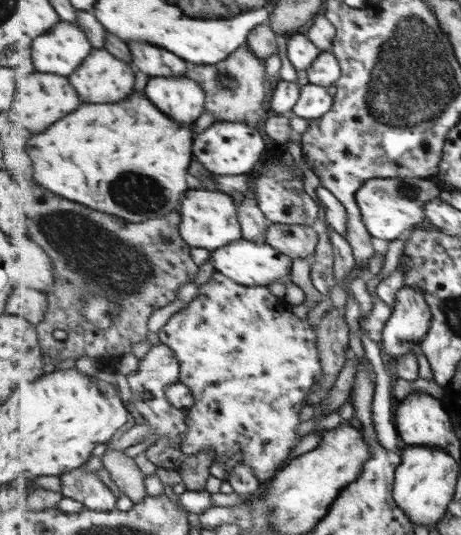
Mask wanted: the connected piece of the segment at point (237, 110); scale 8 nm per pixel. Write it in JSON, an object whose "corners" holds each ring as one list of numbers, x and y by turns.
{"corners":[[248,43,244,44,242,48,238,48,232,55,228,56,226,60,218,64,212,65,196,65,188,66,188,77,200,81,200,85,204,85,207,94,207,111,214,115,216,121,244,121,248,123,250,117,258,117,258,107,262,103,266,103,266,87,264,81,267,78,267,65,263,59,260,59,253,51]]}

